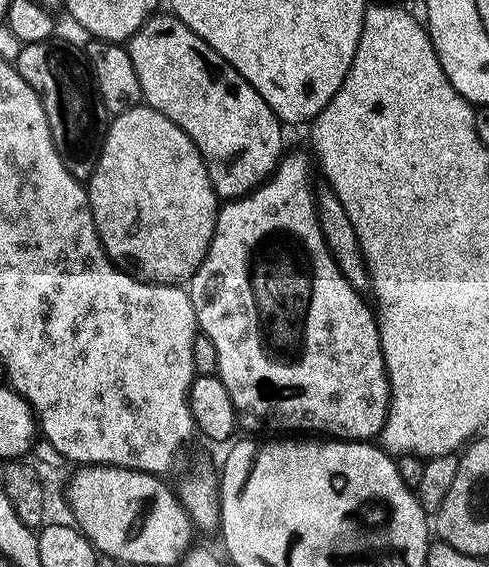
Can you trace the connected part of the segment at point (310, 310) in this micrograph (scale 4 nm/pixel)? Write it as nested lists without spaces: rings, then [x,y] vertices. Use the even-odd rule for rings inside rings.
[[[301,152],[282,155],[280,164],[272,176],[253,192],[240,196],[237,200],[222,203],[217,210],[217,221],[213,237],[209,243],[203,262],[197,267],[196,274],[188,281],[187,291],[199,332],[206,335],[215,346],[218,355],[217,377],[227,386],[227,394],[231,394],[231,402],[235,404],[237,422],[242,429],[266,428],[269,434],[316,434],[321,438],[335,440],[372,441],[380,437],[385,419],[389,413],[389,375],[385,369],[385,359],[381,349],[381,335],[377,329],[377,317],[374,309],[365,305],[366,297],[356,292],[343,278],[331,250],[321,233],[317,221],[317,198],[315,183],[309,177],[310,157]]]

